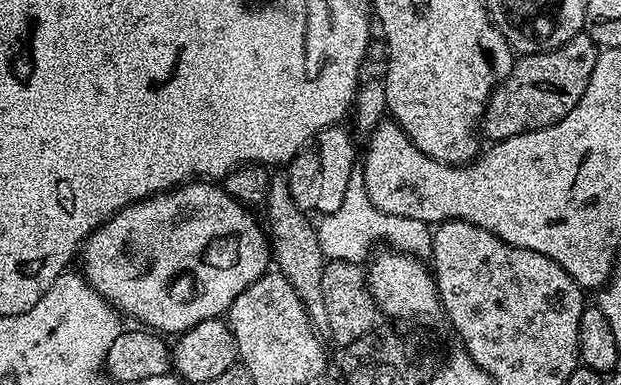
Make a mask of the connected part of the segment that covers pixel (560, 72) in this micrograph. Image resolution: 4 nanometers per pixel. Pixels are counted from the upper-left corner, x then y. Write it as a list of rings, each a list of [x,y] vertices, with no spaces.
[[[583,33],[572,37],[572,41],[568,41],[562,47],[515,58],[508,77],[501,80],[490,94],[490,100],[486,103],[486,111],[482,115],[481,134],[485,138],[487,135],[490,141],[497,141],[551,127],[553,123],[558,123],[564,117],[568,117],[568,113],[572,113],[572,109],[576,109],[580,97],[584,97],[584,89],[588,89],[588,81],[592,81],[592,69],[596,69],[599,54],[598,44],[592,41],[590,35]]]

